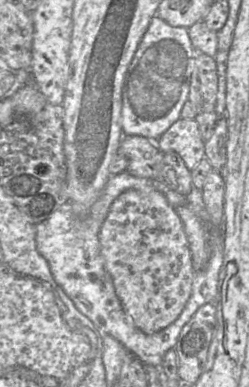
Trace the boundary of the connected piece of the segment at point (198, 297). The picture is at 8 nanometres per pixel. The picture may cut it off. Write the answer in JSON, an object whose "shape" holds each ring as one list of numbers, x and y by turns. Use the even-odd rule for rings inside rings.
{"shape":[[124,171,109,178,100,197,92,205,86,217,77,217,68,206,62,206,47,220,37,224,36,246,38,252,49,263,57,283,71,298,76,308,90,319,100,332,117,339,137,359,142,358,145,363,144,366,161,366,165,353,175,348,183,326,190,321,196,311,208,303,216,305,219,273,223,262,223,226,222,228,213,228,209,225,209,216,200,189,193,187,189,194,181,194,171,189,163,181,136,177,128,171],[129,189,156,190,162,193,172,207,187,206,190,208,207,229,209,244,207,265,204,269,194,272,191,295,179,317,168,327,154,334,146,334,138,329,132,318,124,310,100,250,100,228,114,200]]}

